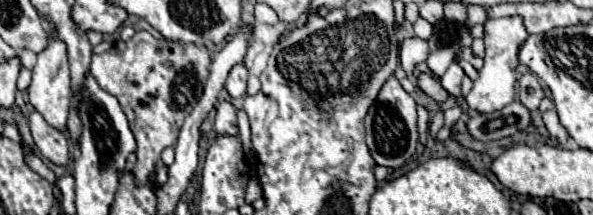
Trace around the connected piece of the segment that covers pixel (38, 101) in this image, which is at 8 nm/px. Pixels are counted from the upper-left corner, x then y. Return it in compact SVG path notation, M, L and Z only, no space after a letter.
M52 25L50 29L50 45L38 55L38 63L32 69L32 83L28 87L28 97L32 107L46 119L48 125L52 125L58 131L66 131L68 121L68 109L70 109L70 69L68 69L68 57L66 57L66 45L54 35Z

